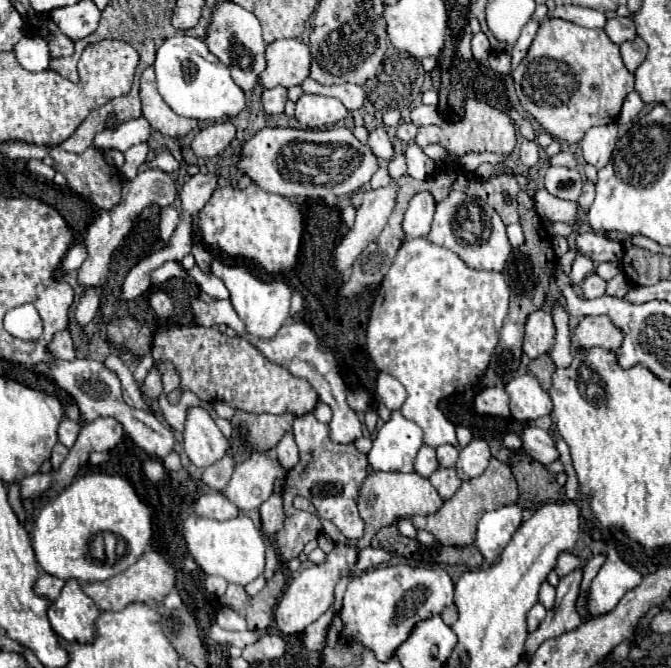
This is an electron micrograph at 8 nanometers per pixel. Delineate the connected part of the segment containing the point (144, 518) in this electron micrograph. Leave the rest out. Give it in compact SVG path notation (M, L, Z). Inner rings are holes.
M91 473L75 479L65 491L47 501L41 511L35 513L31 529L31 547L39 567L63 581L105 581L135 563L135 559L139 559L139 555L150 547L149 541L152 541L151 509L137 497L127 479L105 473ZM103 531L119 535L127 545L125 555L117 559L115 565L95 563L87 555L89 541Z

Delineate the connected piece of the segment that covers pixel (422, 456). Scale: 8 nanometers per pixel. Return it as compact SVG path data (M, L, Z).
M423 445L415 459L415 473L419 473L421 477L431 477L437 467L439 465L437 465L437 457L435 457L435 449Z

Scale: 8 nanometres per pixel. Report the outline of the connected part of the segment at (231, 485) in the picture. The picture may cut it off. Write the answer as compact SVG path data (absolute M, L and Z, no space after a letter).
M253 453L235 467L223 495L241 511L259 509L271 497L271 483L275 479L285 479L285 469L273 453Z

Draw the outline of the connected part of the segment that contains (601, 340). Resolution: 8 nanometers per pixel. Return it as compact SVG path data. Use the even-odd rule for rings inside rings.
M583 317L571 335L571 349L591 349L603 347L607 351L617 351L623 335L611 327L609 319L603 317Z

